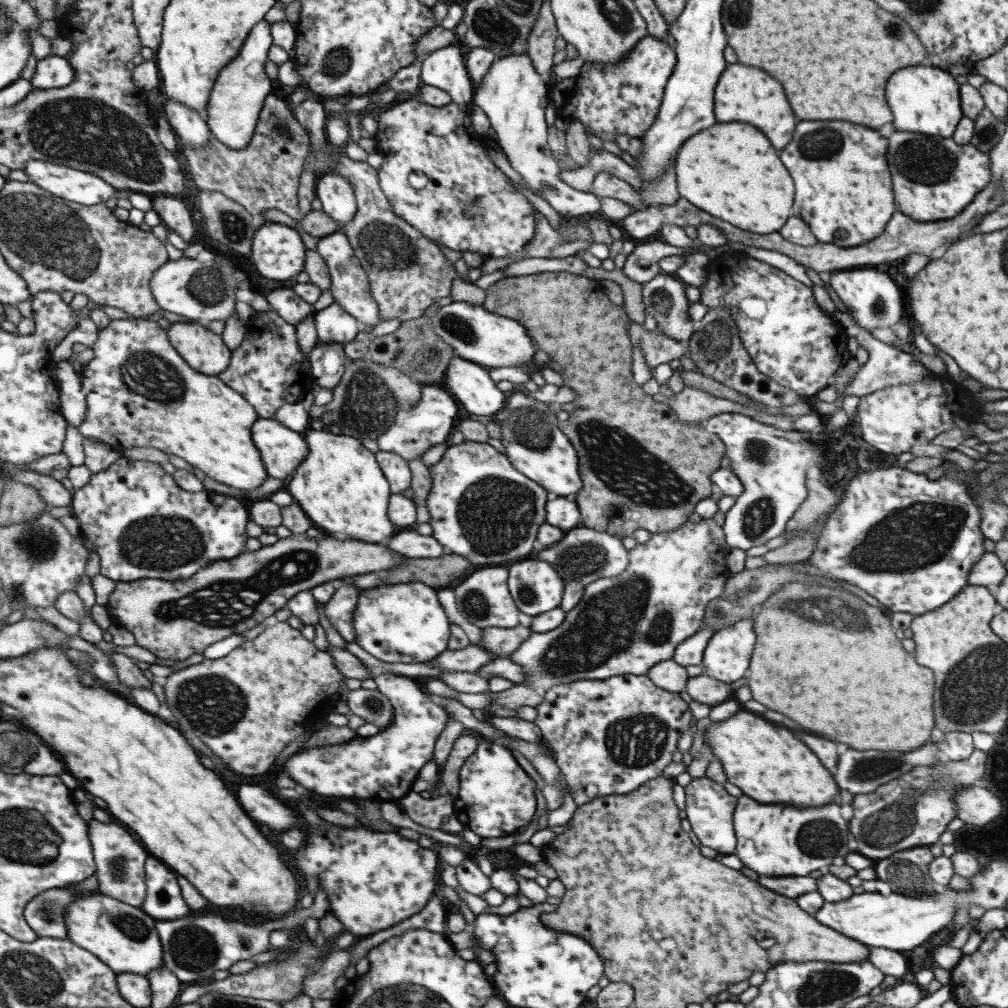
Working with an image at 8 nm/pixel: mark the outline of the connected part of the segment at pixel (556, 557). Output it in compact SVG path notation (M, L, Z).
M580 525L569 530L556 544L537 552L533 559L549 562L564 583L579 582L583 588L595 580L619 576L627 568L627 550L621 545L621 539Z

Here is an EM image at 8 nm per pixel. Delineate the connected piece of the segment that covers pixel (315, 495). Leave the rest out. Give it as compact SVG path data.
M319 430L307 432L305 442L309 452L291 474L287 492L301 506L307 518L327 532L343 532L355 540L373 544L385 542L393 532L396 534L397 528L393 530L393 523L385 514L389 488L373 454L353 438Z

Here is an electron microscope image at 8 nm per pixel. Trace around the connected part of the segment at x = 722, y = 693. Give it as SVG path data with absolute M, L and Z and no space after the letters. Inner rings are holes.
M702 672L700 675L689 677L686 680L684 692L689 694L692 700L712 707L722 703L727 698L729 686Z

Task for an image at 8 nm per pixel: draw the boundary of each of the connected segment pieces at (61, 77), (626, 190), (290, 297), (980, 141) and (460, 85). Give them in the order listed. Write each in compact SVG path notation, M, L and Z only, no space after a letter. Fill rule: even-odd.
M48 56L37 60L35 72L28 82L33 89L47 90L67 86L73 82L73 78L75 78L75 71L64 57Z
M599 172L593 178L590 193L593 193L595 196L616 198L630 206L632 211L643 210L648 207L646 202L641 199L639 192L633 191L629 184L606 172Z
M289 287L273 289L266 295L266 300L269 308L293 327L301 324L309 313L314 314L312 305L299 298Z
M983 108L974 120L970 143L978 151L987 153L999 142L1005 127L1006 124L1003 119L991 116L989 110Z
M458 45L441 47L425 54L424 59L419 72L423 85L444 91L457 106L471 105L472 84Z

